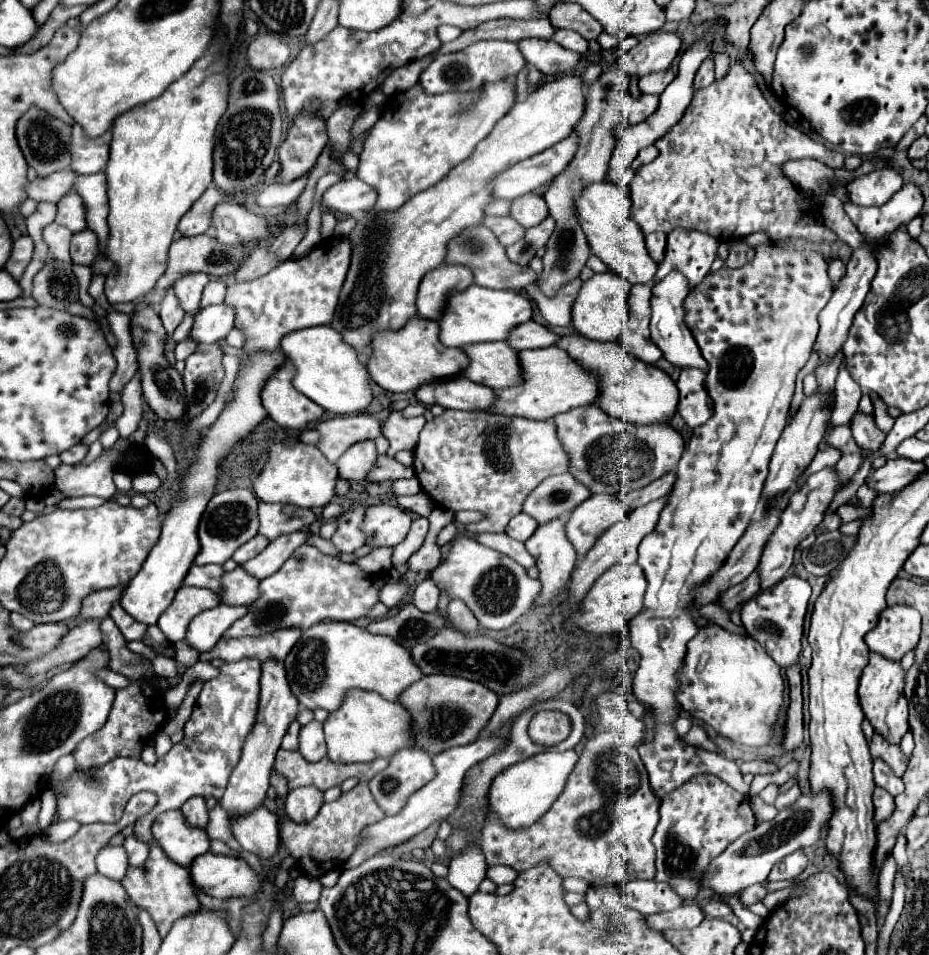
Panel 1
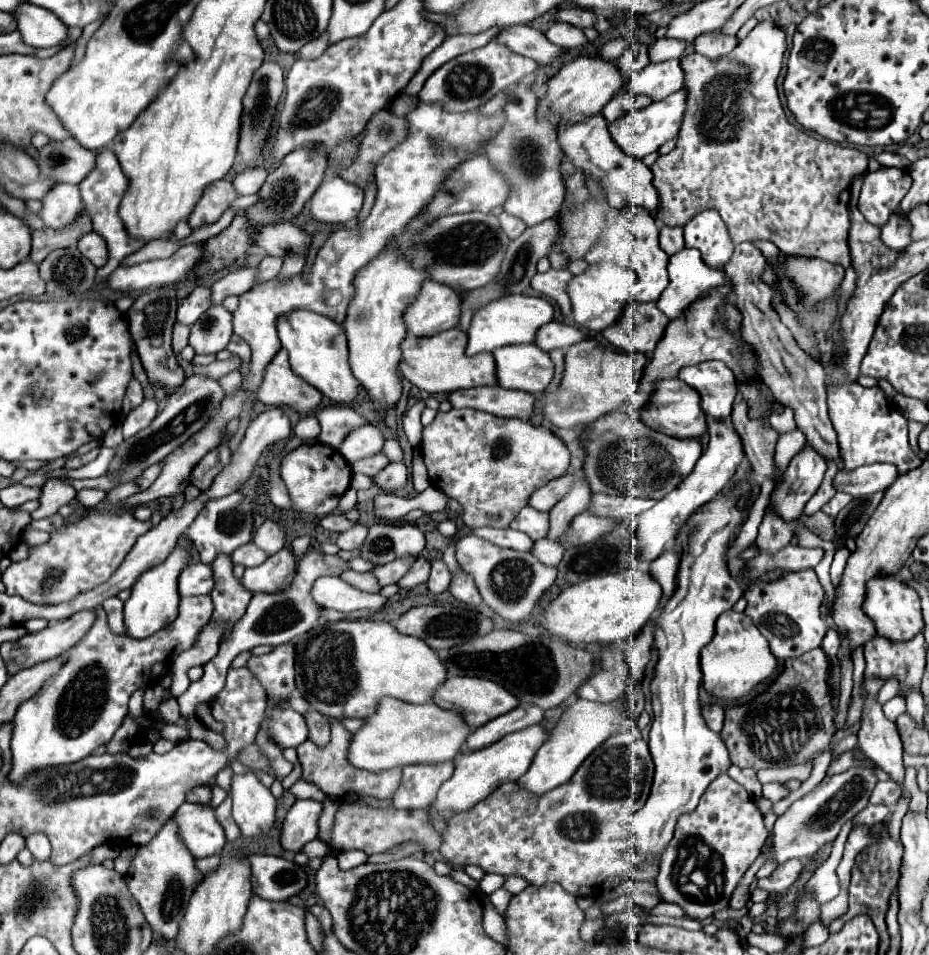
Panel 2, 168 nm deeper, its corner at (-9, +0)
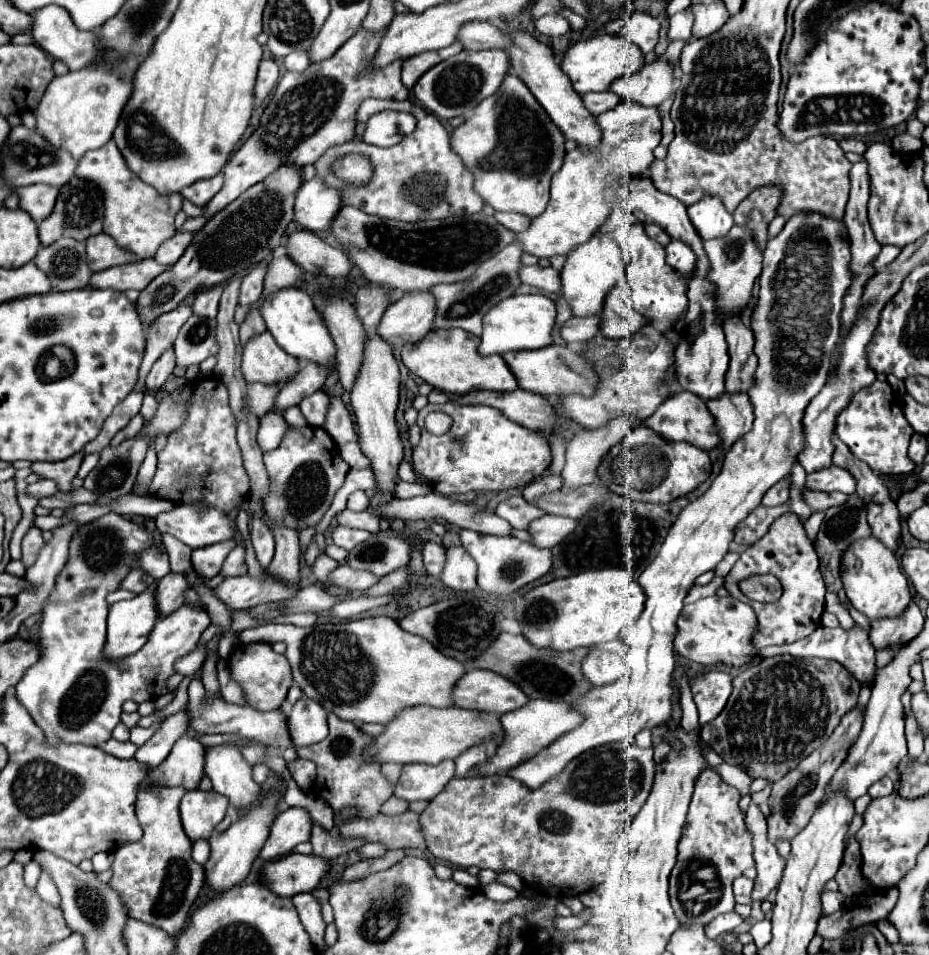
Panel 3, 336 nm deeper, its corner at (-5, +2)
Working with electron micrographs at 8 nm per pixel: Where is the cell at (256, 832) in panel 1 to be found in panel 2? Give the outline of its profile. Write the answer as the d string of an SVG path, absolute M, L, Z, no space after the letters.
M234 774L230 796L234 804L232 816L240 826L242 836L260 836L270 830L276 814L276 798L256 774Z

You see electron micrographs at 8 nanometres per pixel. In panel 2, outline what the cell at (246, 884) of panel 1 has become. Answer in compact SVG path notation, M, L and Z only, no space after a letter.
M254 854L246 860L252 864L252 890L264 900L288 900L308 884L306 870L292 860L264 854Z

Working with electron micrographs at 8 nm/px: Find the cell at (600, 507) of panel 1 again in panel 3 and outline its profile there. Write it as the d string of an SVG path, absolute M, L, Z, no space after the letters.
M544 514L542 518L538 518L538 520L534 520L530 524L528 532L532 534L532 544L534 546L538 546L538 548L554 548L568 534L574 532L574 526L578 526L578 520L574 520L574 518Z

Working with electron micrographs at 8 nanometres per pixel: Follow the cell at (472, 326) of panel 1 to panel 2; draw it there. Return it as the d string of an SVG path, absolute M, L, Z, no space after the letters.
M504 296L502 300L494 300L480 308L474 314L474 320L468 330L468 356L476 356L480 352L494 352L496 348L510 344L530 344L536 340L536 332L540 326L552 322L554 308L540 296Z

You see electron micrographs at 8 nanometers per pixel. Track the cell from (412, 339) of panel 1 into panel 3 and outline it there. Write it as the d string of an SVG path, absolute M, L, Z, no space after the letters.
M436 330L430 332L426 338L414 344L402 346L402 362L404 366L436 390L442 390L446 394L466 394L470 390L500 390L510 392L516 390L518 384L514 382L514 376L510 376L508 366L504 364L502 356L480 356L476 352L480 338L472 336L464 330Z

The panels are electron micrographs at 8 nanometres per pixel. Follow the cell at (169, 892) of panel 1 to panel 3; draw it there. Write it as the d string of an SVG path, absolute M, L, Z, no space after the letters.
M156 786L154 790L144 790L138 796L136 816L144 830L142 840L124 844L114 854L112 880L108 882L116 892L122 894L130 918L158 926L170 936L178 936L186 924L190 906L198 898L204 882L204 868L190 858L192 840L186 836L178 804L186 794L184 788Z

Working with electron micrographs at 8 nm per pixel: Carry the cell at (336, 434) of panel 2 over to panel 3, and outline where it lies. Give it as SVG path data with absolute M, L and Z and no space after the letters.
M316 392L310 398L304 398L300 402L302 414L306 416L308 424L314 426L314 428L324 428L328 408L330 408L330 400L328 400L328 396L324 392Z

